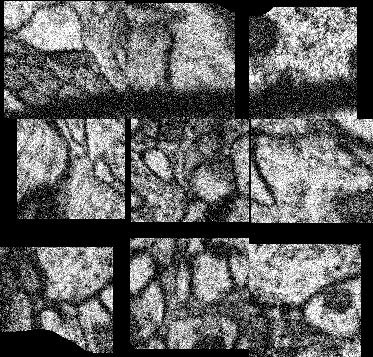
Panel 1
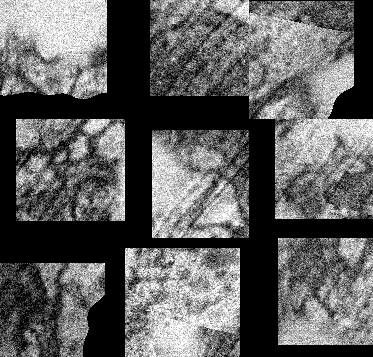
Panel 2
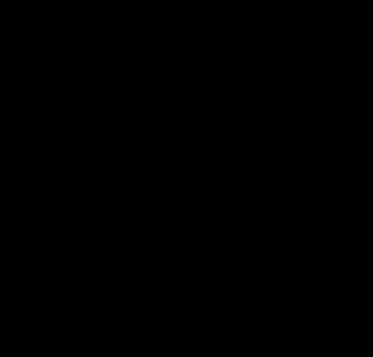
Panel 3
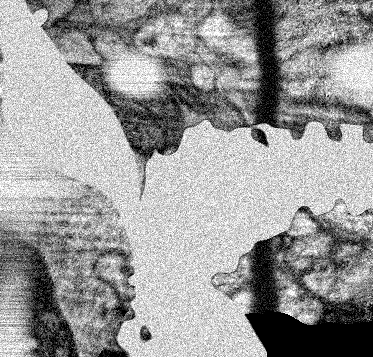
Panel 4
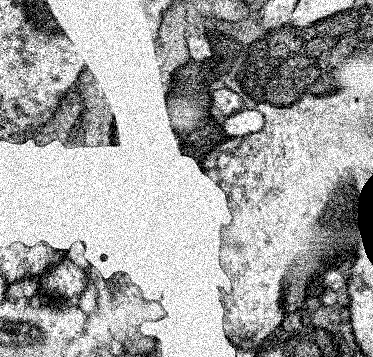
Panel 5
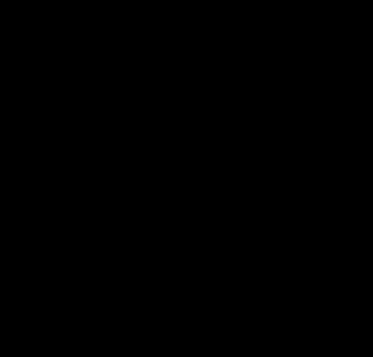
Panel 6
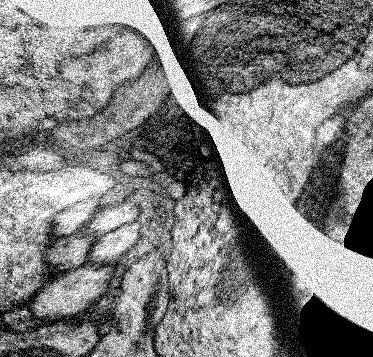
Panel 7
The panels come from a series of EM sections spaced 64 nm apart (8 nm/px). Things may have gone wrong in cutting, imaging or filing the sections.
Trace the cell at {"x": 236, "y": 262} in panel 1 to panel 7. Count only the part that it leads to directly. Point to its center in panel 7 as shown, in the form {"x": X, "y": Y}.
{"x": 118, "y": 243}

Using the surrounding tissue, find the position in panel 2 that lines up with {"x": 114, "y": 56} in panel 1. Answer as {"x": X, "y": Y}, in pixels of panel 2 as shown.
{"x": 167, "y": 7}

